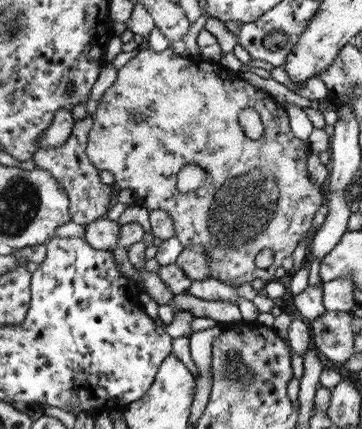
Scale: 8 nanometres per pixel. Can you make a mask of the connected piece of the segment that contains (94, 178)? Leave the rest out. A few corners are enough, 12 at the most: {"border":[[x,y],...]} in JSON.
{"border":[[93,116],[77,120],[62,146],[37,149],[68,193],[71,221],[106,217],[111,185],[89,161]]}

